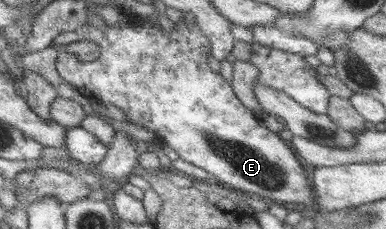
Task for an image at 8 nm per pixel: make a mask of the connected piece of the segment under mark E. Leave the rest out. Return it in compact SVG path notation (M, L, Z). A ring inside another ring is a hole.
M140 19L140 25L130 23L130 25L124 27L109 27L108 29L104 29L104 31L102 31L102 29L98 29L98 27L86 26L75 32L76 33L70 33L70 35L60 35L60 37L58 37L57 47L61 51L58 67L61 75L64 76L64 79L78 87L84 95L88 95L88 97L96 97L96 99L101 100L104 104L118 106L119 109L127 113L127 117L129 117L129 121L131 121L131 123L145 125L149 131L153 131L155 133L158 141L173 148L184 160L207 170L209 174L216 177L218 183L221 183L228 188L234 188L235 190L256 194L271 202L294 203L297 206L297 210L300 210L305 206L312 207L312 203L317 203L317 201L315 201L315 191L313 190L313 186L310 188L306 171L304 171L302 164L300 164L298 159L295 157L292 149L284 143L282 138L278 136L278 133L268 131L268 129L266 129L266 127L264 127L264 125L262 125L262 123L254 117L254 113L252 113L251 110L248 111L248 109L246 109L246 107L244 107L244 105L236 99L236 95L234 95L234 91L232 91L230 83L226 83L226 81L222 79L222 74L214 73L214 71L210 69L210 54L213 50L213 46L210 43L210 37L206 35L198 21L190 23L190 21L183 19L177 25L162 23L161 27L154 27L154 25L150 25L150 23L146 23L146 21L142 21L142 19ZM84 40L94 41L102 47L103 53L97 60L93 62L82 62L78 59L78 57L76 57L76 55L70 54L70 52L65 49L67 45L70 45L70 43Z

